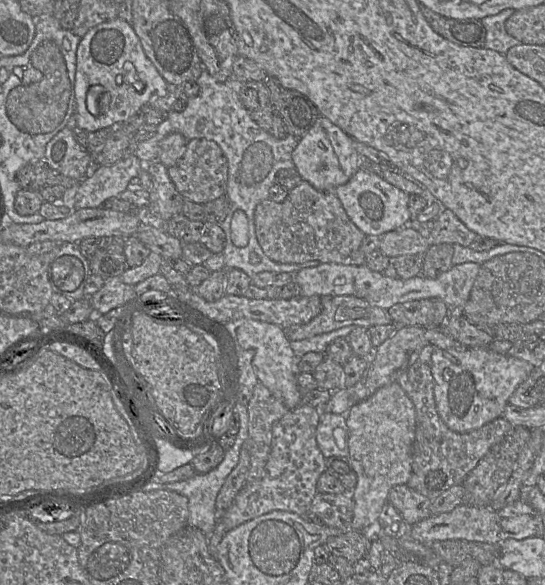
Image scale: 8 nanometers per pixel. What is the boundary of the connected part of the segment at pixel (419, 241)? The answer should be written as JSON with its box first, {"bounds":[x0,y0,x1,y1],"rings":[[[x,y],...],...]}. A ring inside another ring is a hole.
{"bounds":[379,224,431,258],"rings":[[[413,224],[389,231],[381,236],[379,250],[389,258],[425,254],[431,245]]]}

